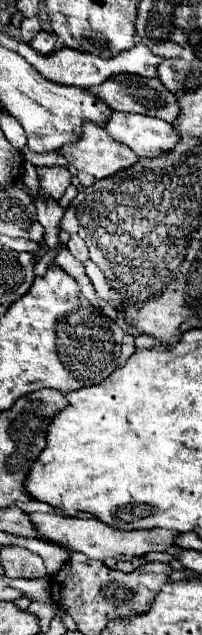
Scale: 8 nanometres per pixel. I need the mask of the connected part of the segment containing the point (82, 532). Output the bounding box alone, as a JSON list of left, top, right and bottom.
[31,513,177,561]

